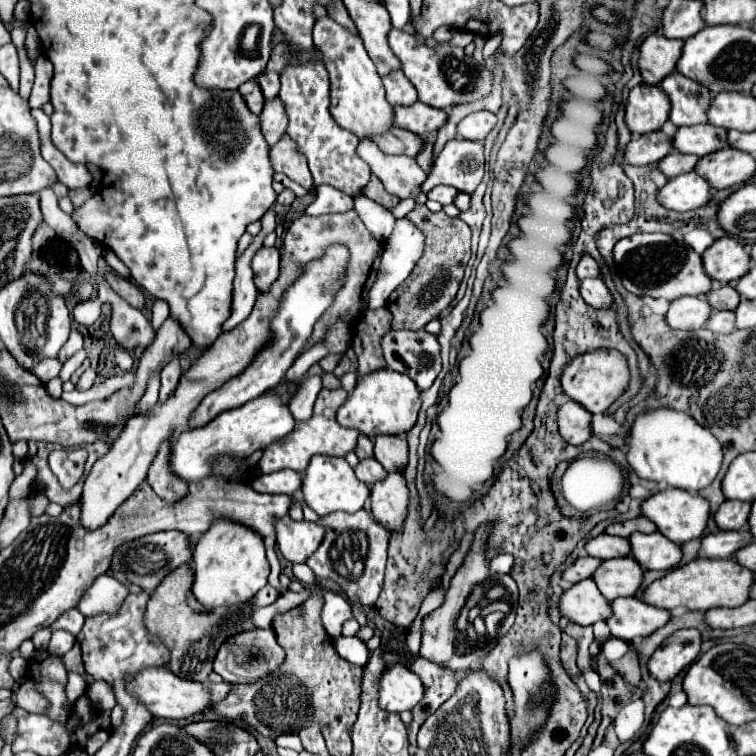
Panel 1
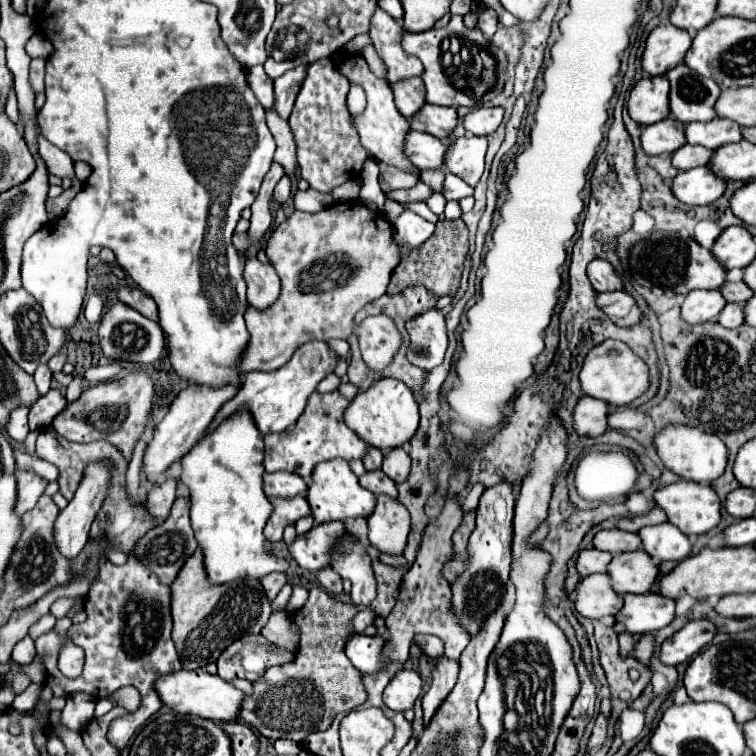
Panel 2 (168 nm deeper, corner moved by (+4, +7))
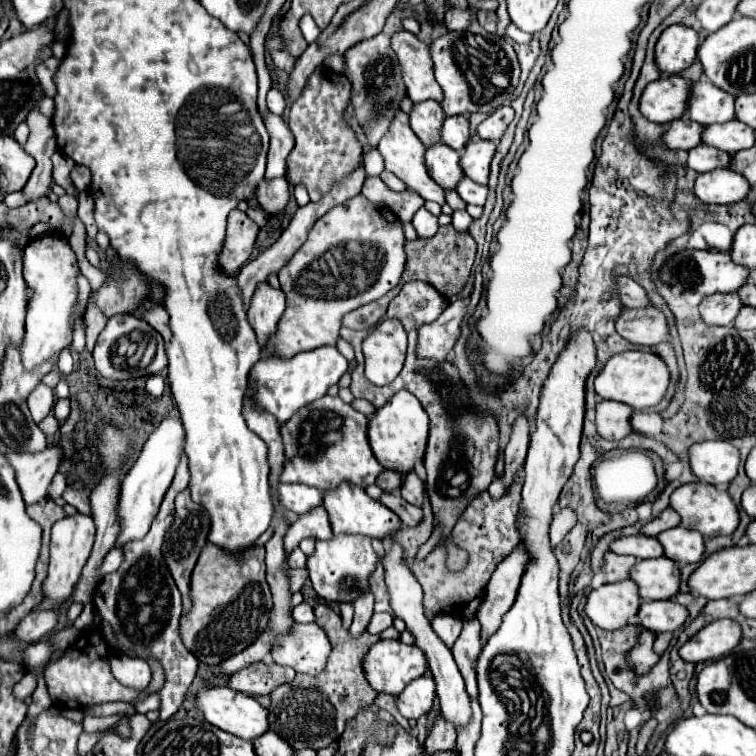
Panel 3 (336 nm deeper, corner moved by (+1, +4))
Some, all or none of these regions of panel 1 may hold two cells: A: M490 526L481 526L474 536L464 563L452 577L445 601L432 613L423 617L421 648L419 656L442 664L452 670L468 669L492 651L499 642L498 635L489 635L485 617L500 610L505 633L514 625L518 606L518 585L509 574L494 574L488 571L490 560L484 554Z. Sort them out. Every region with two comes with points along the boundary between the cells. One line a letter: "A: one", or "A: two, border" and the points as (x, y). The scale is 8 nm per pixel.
A: one

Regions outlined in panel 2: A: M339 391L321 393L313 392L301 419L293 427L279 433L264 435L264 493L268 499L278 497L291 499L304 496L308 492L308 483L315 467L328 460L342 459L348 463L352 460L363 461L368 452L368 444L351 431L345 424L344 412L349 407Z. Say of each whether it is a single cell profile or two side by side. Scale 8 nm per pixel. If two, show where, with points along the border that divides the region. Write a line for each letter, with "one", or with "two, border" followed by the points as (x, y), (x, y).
A: two, border (266, 471), (291, 471), (300, 475), (307, 483)

